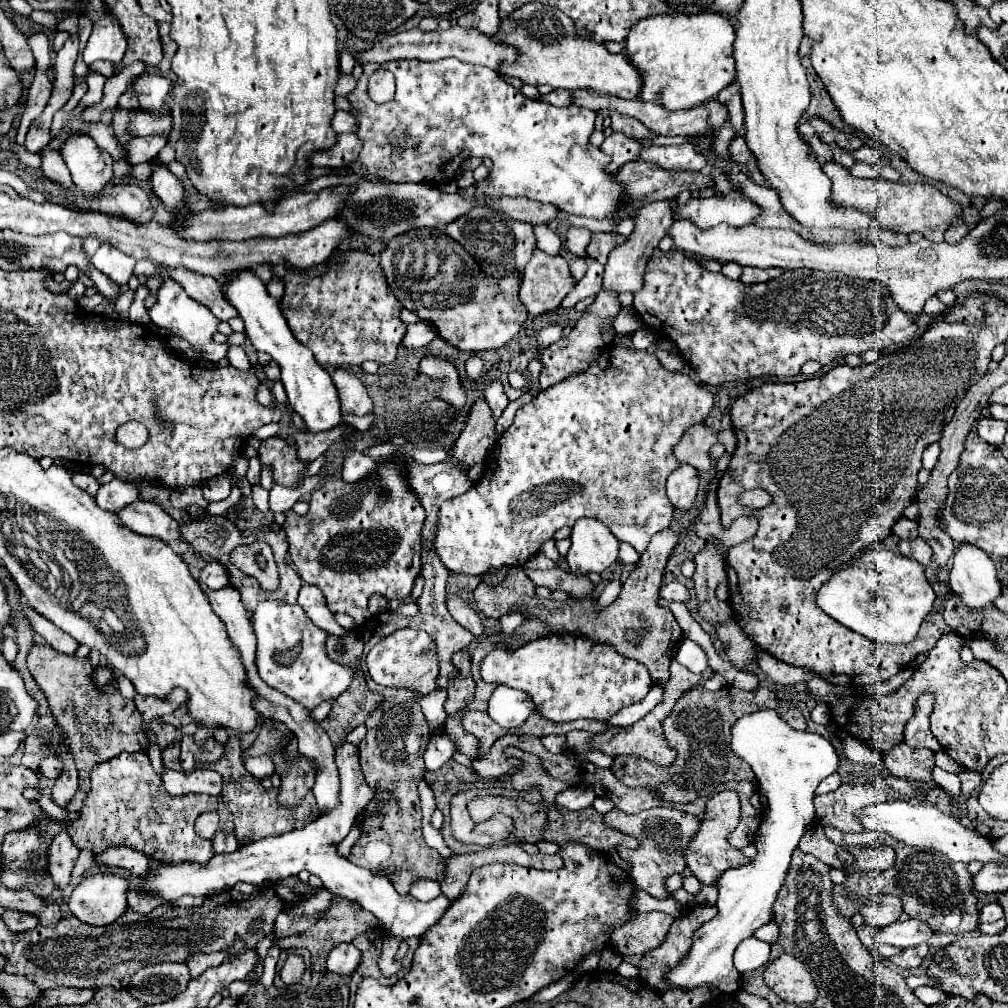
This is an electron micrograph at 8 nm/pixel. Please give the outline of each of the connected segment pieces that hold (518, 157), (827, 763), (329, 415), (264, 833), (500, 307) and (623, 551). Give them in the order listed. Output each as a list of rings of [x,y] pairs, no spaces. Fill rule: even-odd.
[[[418,59],[388,61],[380,67],[388,69],[396,77],[396,97],[388,103],[374,103],[368,97],[368,75],[378,69],[376,63],[366,63],[354,93],[348,101],[354,105],[358,119],[358,135],[364,147],[358,159],[350,165],[358,175],[376,173],[392,183],[436,183],[450,181],[458,167],[470,157],[490,157],[492,169],[482,181],[474,181],[474,197],[528,197],[542,203],[552,203],[570,215],[582,215],[592,219],[614,219],[622,207],[626,207],[624,187],[606,171],[612,157],[604,155],[590,143],[594,131],[596,113],[578,105],[554,107],[544,101],[530,101],[510,83],[506,83],[496,71],[488,67],[476,67],[460,63],[456,59],[442,59],[434,63]]]
[[[756,711],[756,713],[750,713],[748,717],[738,719],[732,727],[732,751],[736,755],[740,755],[754,769],[756,779],[758,779],[758,791],[762,795],[766,795],[766,799],[768,799],[768,811],[762,817],[762,823],[758,827],[756,841],[754,841],[758,855],[748,865],[728,869],[716,879],[714,887],[718,889],[718,911],[720,913],[714,917],[714,921],[704,923],[694,933],[694,943],[692,943],[688,957],[676,969],[670,969],[666,975],[668,983],[676,985],[680,989],[694,989],[704,983],[718,987],[722,993],[736,993],[740,989],[740,973],[734,969],[734,963],[732,963],[734,949],[740,941],[754,935],[754,931],[758,927],[772,921],[772,905],[776,901],[778,891],[782,889],[782,885],[786,881],[792,853],[798,847],[800,837],[814,823],[814,803],[812,803],[814,791],[822,779],[826,779],[840,767],[840,757],[838,757],[834,745],[826,737],[810,733],[810,731],[796,731],[796,729],[788,727],[776,715],[776,711]]]
[[[240,271],[238,277],[224,287],[224,295],[226,299],[230,299],[230,303],[236,307],[238,315],[242,317],[246,335],[250,343],[254,345],[254,349],[268,353],[278,363],[282,371],[282,385],[288,395],[288,403],[304,419],[308,431],[320,433],[320,431],[330,431],[334,427],[344,425],[338,389],[334,387],[330,373],[320,363],[316,363],[308,347],[304,347],[302,343],[294,339],[278,307],[278,301],[268,295],[266,285],[252,271]]]
[[[230,737],[226,743],[226,755],[220,761],[222,763],[222,777],[232,777],[232,805],[226,805],[230,811],[234,811],[234,825],[236,825],[236,837],[238,843],[252,843],[264,837],[272,837],[272,835],[282,835],[286,831],[294,831],[298,827],[304,827],[312,821],[316,821],[322,813],[318,809],[318,803],[312,795],[312,791],[304,797],[304,801],[296,807],[296,809],[284,809],[276,803],[276,795],[278,789],[262,789],[260,781],[254,779],[242,765],[242,751],[240,751],[240,739],[238,737]]]
[[[442,227],[396,235],[380,255],[380,267],[400,305],[432,323],[440,339],[458,351],[500,349],[518,335],[528,319],[528,309],[518,299],[524,273],[512,271],[496,281]]]
[[[620,542],[619,559],[621,559],[625,563],[635,564],[640,561],[640,555],[630,544],[626,542]]]

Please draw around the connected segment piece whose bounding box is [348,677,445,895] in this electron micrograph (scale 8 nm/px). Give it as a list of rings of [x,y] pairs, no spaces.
[[[366,677],[372,691],[384,695],[380,711],[374,711],[366,719],[366,737],[358,745],[360,765],[368,787],[374,789],[374,799],[364,807],[360,815],[362,833],[350,849],[348,861],[376,873],[388,871],[388,879],[394,883],[400,895],[406,895],[417,878],[428,878],[438,882],[444,879],[445,861],[434,849],[424,843],[422,837],[422,811],[418,797],[418,781],[424,777],[424,751],[428,745],[428,723],[422,715],[420,705],[414,701],[418,695],[412,691],[396,691],[392,687],[378,687]]]

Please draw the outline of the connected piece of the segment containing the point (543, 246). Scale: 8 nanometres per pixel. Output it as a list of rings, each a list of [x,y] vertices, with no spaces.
[[[534,225],[536,229],[536,241],[540,251],[548,251],[550,255],[560,255],[560,237],[548,227],[548,225]]]

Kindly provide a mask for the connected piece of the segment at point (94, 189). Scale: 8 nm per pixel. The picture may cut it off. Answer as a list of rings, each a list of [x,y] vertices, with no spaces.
[[[88,135],[68,137],[60,149],[60,155],[72,173],[76,189],[86,195],[100,195],[100,191],[114,179],[112,157]]]

